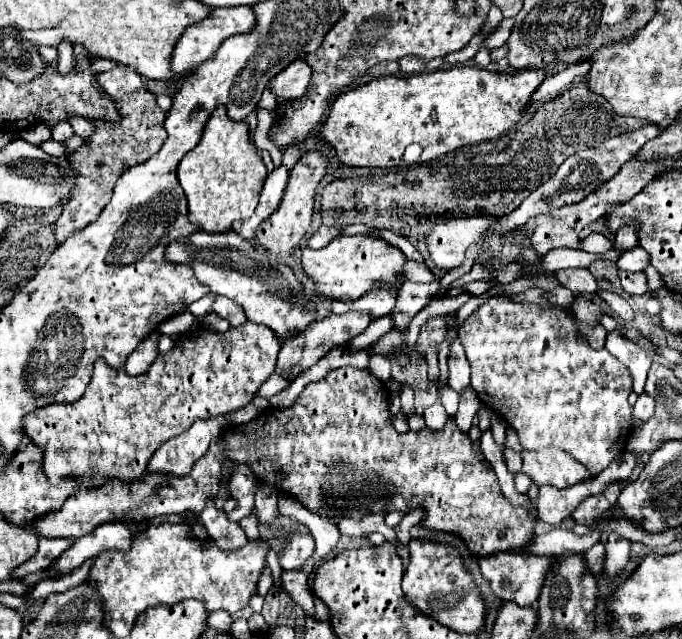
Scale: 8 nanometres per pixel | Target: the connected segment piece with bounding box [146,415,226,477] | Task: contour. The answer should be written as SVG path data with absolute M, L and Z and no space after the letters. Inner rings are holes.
M198 419L186 433L168 439L150 459L148 473L182 477L192 471L192 465L208 451L208 445L222 435L226 429L226 419Z

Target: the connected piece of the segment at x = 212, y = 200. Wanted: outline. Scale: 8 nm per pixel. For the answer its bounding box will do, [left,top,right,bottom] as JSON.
[176,105,268,233]

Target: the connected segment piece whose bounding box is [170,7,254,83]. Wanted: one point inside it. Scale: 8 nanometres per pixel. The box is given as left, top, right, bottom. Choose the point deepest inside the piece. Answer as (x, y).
(199, 42)

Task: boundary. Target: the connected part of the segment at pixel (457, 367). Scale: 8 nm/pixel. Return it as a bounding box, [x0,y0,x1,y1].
[448,339,470,393]

